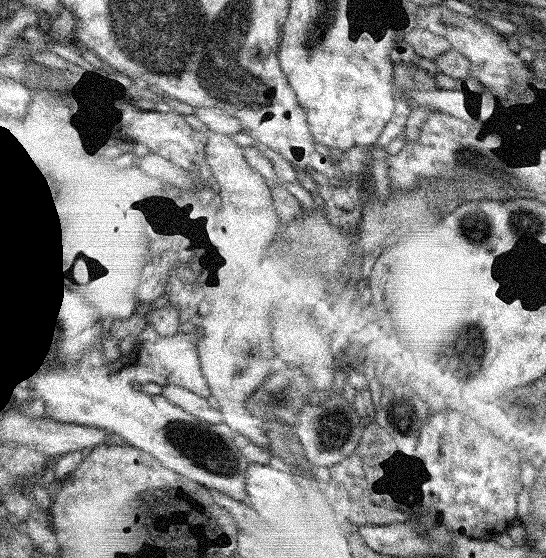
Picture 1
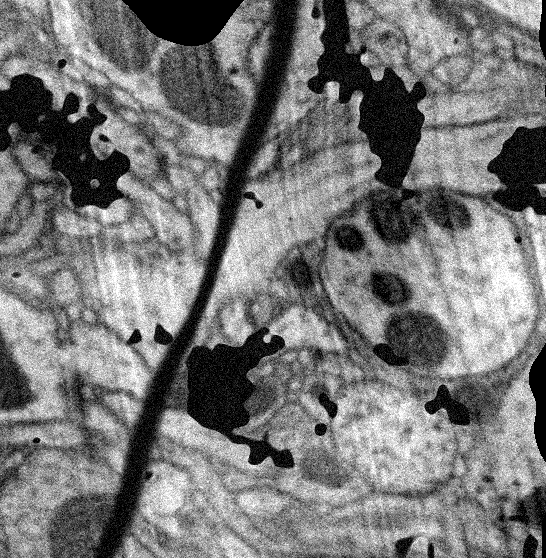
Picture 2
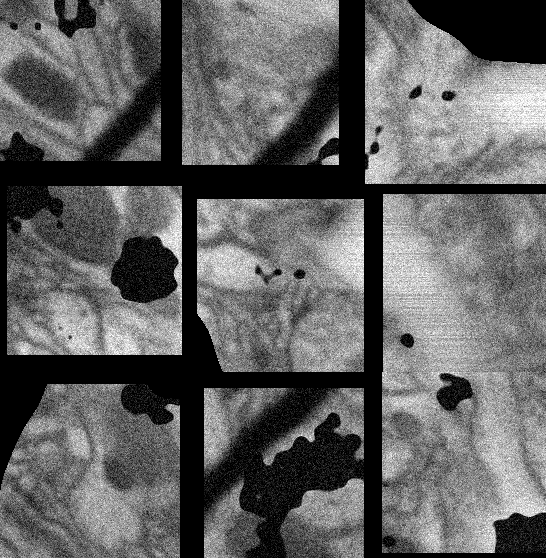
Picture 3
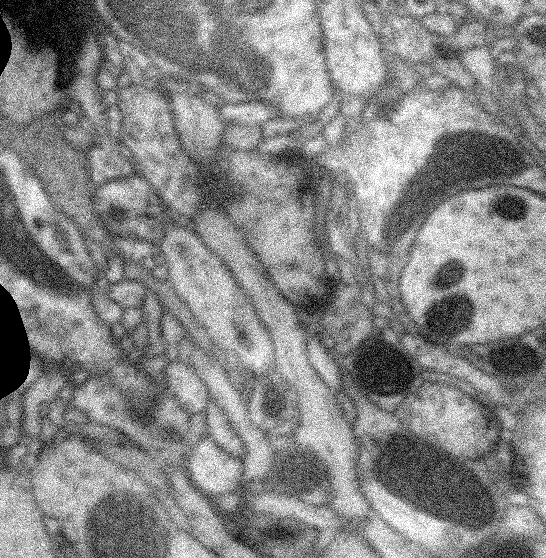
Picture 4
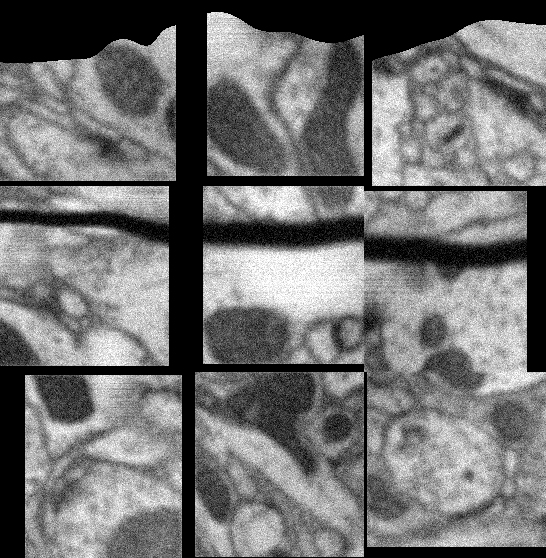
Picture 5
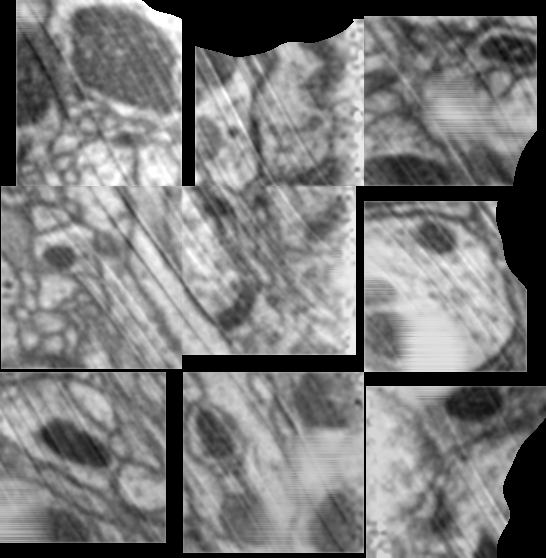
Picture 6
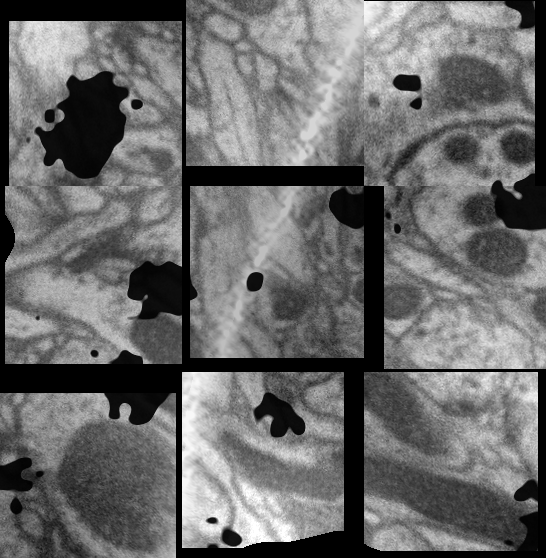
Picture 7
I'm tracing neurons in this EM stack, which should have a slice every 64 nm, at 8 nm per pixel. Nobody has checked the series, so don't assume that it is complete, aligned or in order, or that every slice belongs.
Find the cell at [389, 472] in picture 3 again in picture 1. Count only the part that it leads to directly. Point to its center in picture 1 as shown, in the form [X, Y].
[151, 280]

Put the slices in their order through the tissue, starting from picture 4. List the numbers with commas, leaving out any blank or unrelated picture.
4, 6, 3, 7, 1, 2, 5

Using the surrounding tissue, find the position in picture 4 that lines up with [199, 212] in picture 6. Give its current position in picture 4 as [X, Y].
[282, 193]

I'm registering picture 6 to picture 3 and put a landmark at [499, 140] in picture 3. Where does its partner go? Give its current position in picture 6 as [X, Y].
[340, 154]

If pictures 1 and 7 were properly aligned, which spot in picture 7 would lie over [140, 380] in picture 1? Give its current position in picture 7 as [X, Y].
[117, 270]

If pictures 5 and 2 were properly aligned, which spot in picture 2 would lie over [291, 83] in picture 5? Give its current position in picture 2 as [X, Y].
[261, 38]

